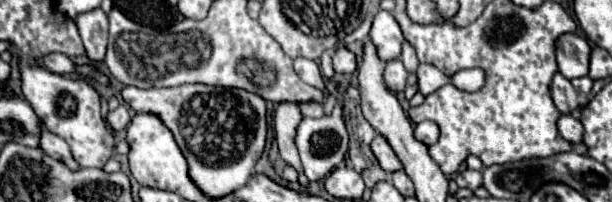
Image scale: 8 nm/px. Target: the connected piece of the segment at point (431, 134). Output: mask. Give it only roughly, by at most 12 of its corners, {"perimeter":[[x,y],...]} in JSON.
{"perimeter":[[434,122],[416,124],[416,140],[434,144],[438,126]]}

